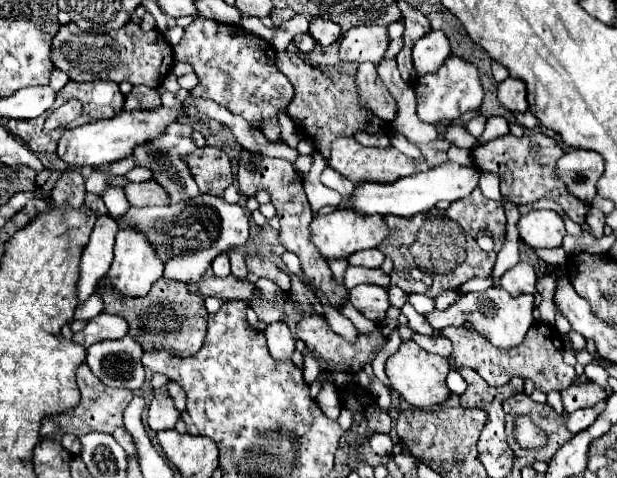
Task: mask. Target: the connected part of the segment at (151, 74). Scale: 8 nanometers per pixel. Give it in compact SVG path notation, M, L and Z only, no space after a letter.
M73 22L59 26L57 36L51 44L51 62L61 72L67 72L75 82L91 82L91 80L113 80L113 82L131 82L145 84L149 88L159 88L163 78L167 76L173 50L165 42L159 30L143 32L137 22L125 24L125 28L111 32L83 32Z

